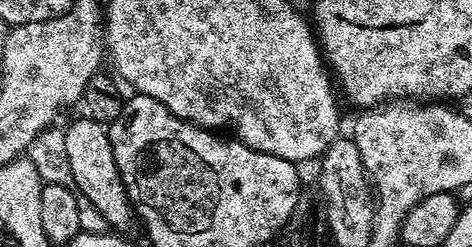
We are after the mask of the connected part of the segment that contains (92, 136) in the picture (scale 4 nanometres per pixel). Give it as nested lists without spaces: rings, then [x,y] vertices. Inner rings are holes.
[[[85,115],[80,116],[80,121],[75,121],[63,129],[65,152],[69,158],[69,171],[73,171],[73,183],[77,192],[85,195],[85,199],[89,199],[89,203],[93,203],[93,207],[97,207],[97,211],[105,215],[112,230],[123,231],[119,229],[129,228],[131,221],[136,220],[136,215],[117,171],[117,159],[113,159],[113,147],[107,130],[108,126]]]

